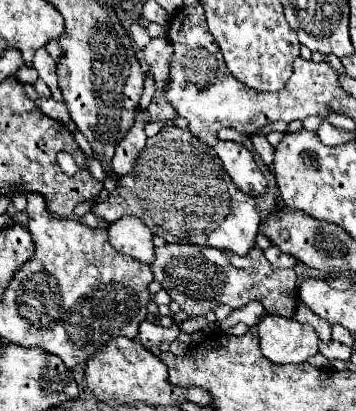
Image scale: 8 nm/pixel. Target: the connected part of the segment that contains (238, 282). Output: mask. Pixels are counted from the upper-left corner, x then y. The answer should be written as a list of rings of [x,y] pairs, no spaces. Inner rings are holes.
[[[166,243],[162,247],[156,247],[156,257],[150,267],[154,279],[170,293],[172,301],[176,301],[180,309],[188,313],[188,317],[206,315],[220,303],[228,303],[232,309],[240,309],[248,301],[260,301],[266,315],[294,317],[296,311],[296,271],[292,267],[274,267],[264,257],[260,247],[254,247],[248,255],[240,257],[232,251],[220,251],[212,247]]]

